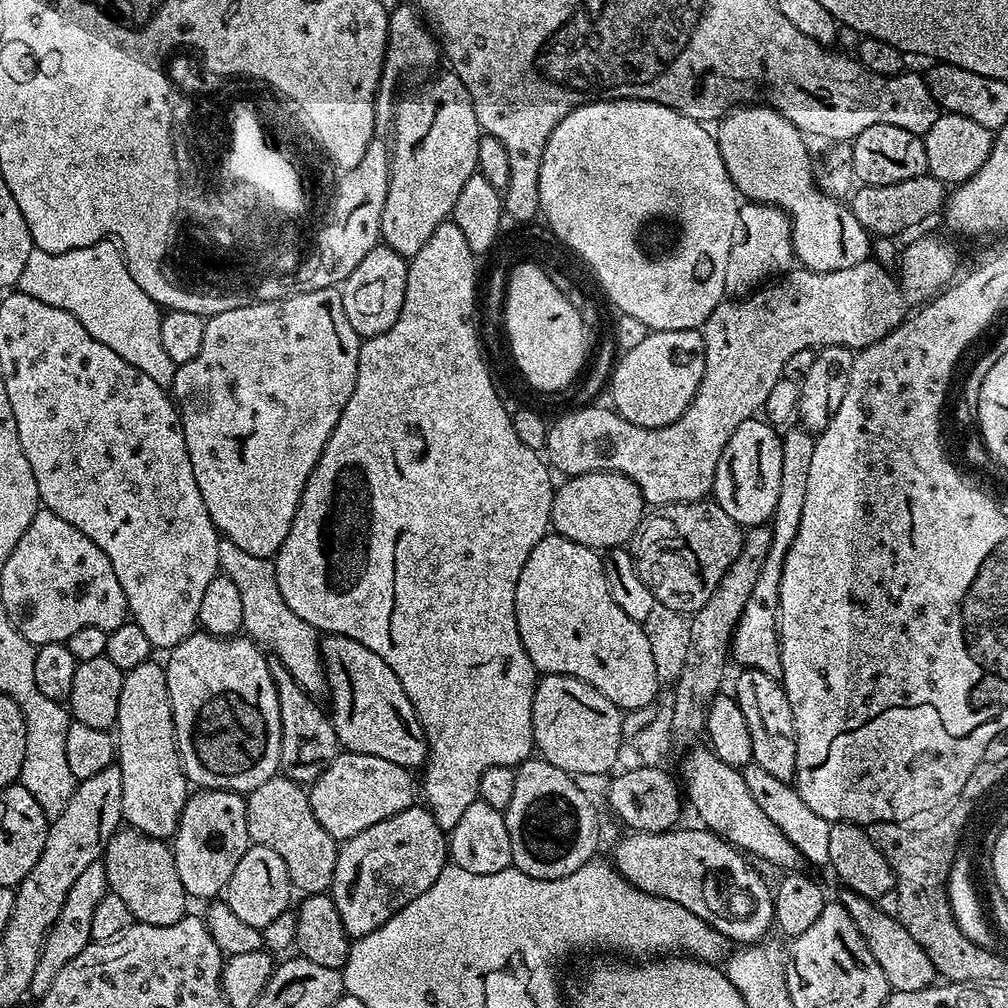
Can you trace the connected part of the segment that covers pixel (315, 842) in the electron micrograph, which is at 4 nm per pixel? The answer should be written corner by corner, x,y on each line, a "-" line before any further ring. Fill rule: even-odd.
277,774
247,793
246,799
249,841
274,850
274,854
278,854
278,858
286,862
286,874
290,874
292,887
297,893
328,892
334,878
338,842
330,834
326,834
326,830
322,830
322,822
314,818
305,785

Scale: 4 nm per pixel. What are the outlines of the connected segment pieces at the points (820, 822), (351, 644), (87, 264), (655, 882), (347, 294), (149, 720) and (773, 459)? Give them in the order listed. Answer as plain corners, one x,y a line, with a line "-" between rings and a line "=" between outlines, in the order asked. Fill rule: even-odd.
754,763
747,764
743,768
744,781
750,789
750,794
754,797
754,802
758,803
762,812
784,834
790,842
799,850
801,857
816,866
827,867
830,858
830,830
831,821
815,814
814,810
806,806
800,795
797,794
795,787
792,787
787,781
774,778
772,774
767,774
766,770
=
336,633
320,640
320,655
332,700
330,719
341,749
386,758
409,770
423,767
427,761
424,728
390,666
356,639
=
105,238
96,244
85,248
75,248
62,254
43,252
41,248
33,247
30,258
26,260
26,270
22,270
22,278
18,285
19,291
25,292
30,298
38,298
38,302
46,302
46,306
54,306
58,310
66,310
86,326
86,330
102,346
110,346
114,354
126,358
142,374
154,378
154,382
165,386
172,386
176,378
178,365
166,354
166,346
162,344
162,326
160,317
162,309
142,290
138,282
130,274
128,264
124,260
124,253
117,241
=
703,826
695,827
646,832
635,837
636,844
622,839
614,848
620,875
643,892
659,894
685,907
707,927
717,928
739,945
763,941
776,919
773,889
739,848
=
378,246
354,266
354,274
350,274
344,280
340,297
344,303
346,318
350,318
350,326
361,338
377,336
390,326
400,316
402,302
408,285
409,261
393,248
=
150,658
142,666
134,666
134,670
124,673
114,728
118,733
123,819
127,827
167,841
176,835
184,804
190,799
190,785
176,748
168,674
163,663
155,664
155,659
=
749,418
738,426
738,430
734,430
730,442
726,442
722,450
722,458
718,458
718,466
712,479
715,503
720,504
722,510
726,510
726,514
730,514
730,518
734,518
734,522
745,529
767,525
776,510
778,481
782,479
782,446
781,437
778,432
776,436
775,431
777,432
777,429
771,423
760,418

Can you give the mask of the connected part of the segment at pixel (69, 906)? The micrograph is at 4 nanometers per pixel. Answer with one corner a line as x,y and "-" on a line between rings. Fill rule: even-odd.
97,862
86,866
86,870
82,870
78,882
74,882
74,886
70,886
70,892
66,894
66,900
62,902
62,910
56,921
52,923
48,937
44,939
44,948
40,951
40,961
30,989
31,995
34,994
33,997
44,996
46,990
50,990
50,982
54,982
58,970
62,970
62,966
66,966
66,962
70,962
75,956
82,954
84,947
92,940
90,921
94,919
94,910
98,907
98,902
102,902
102,898
107,895
109,895
108,879
103,863

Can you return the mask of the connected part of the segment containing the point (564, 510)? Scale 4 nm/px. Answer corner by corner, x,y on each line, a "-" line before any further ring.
588,472
582,476
570,476
563,485
555,489
552,497
551,527
555,535
565,536
588,548
607,550
621,547
636,534
646,514
646,501
638,485
619,472

